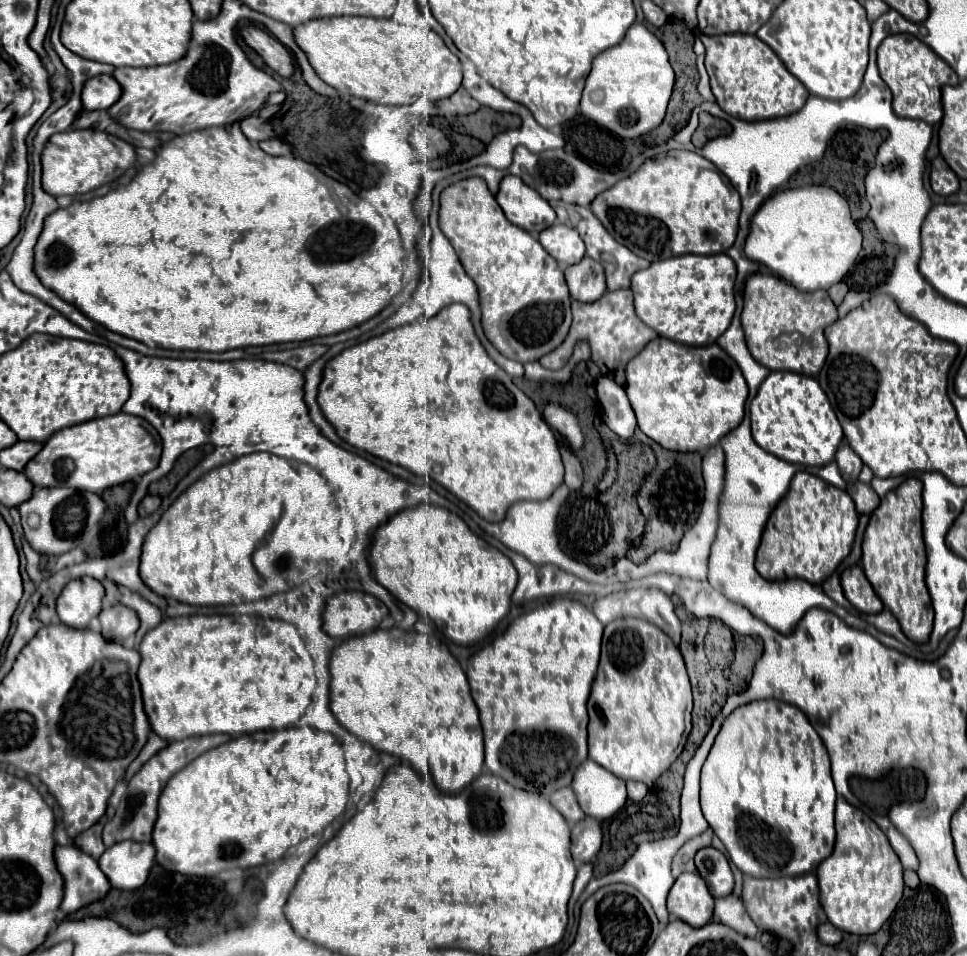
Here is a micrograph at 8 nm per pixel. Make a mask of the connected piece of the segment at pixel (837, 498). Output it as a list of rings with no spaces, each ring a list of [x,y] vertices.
[[[800,471],[790,491],[772,511],[758,547],[756,569],[768,581],[804,579],[820,585],[850,555],[858,527],[858,513],[850,495],[816,475]]]

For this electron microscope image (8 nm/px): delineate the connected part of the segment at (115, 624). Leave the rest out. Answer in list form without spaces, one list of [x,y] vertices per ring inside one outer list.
[[[126,605],[106,607],[106,609],[102,609],[98,619],[102,623],[102,635],[106,635],[106,639],[118,641],[118,643],[124,643],[126,637],[134,635],[140,627],[140,619],[138,619],[136,611]]]

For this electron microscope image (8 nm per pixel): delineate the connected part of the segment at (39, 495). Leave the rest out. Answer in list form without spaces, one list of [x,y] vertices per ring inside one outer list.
[[[48,487],[38,489],[32,499],[18,507],[24,527],[24,537],[30,547],[42,555],[62,555],[74,549],[74,541],[68,537],[58,537],[54,531],[54,511],[70,497],[78,495],[76,489],[70,487]]]

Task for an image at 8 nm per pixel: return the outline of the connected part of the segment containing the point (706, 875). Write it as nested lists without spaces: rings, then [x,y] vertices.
[[[712,847],[698,851],[696,855],[696,869],[700,877],[708,883],[710,893],[714,897],[726,897],[734,889],[734,875],[730,869],[728,859]]]

